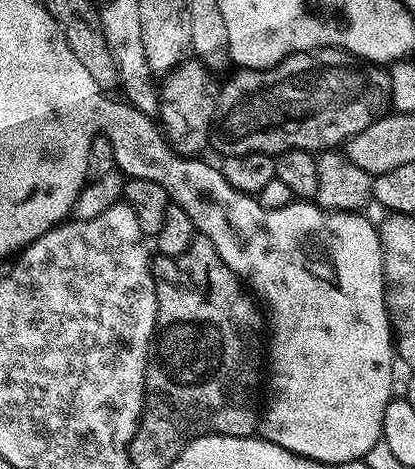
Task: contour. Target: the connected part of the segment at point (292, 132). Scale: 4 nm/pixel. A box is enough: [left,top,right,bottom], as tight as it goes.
[208,49,386,157]

